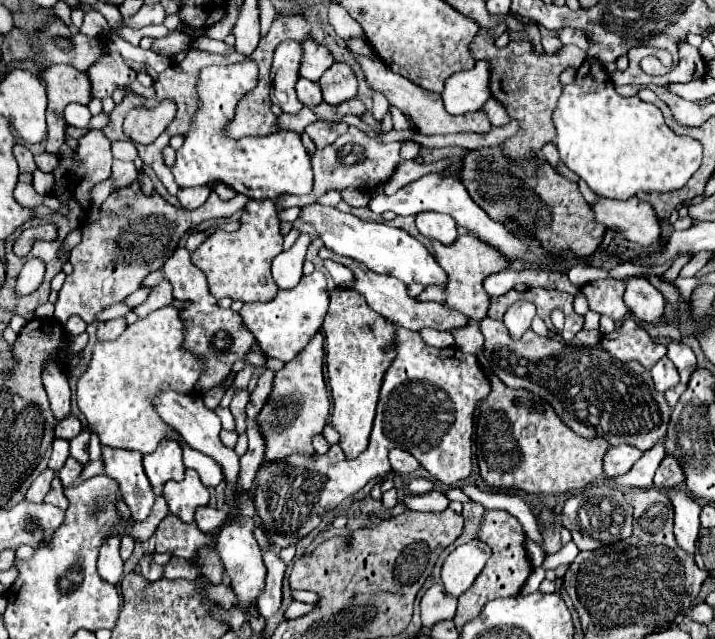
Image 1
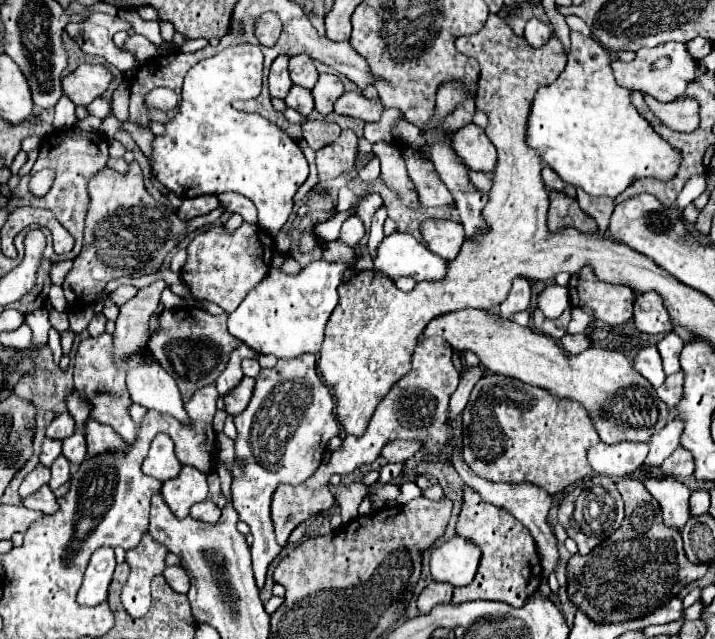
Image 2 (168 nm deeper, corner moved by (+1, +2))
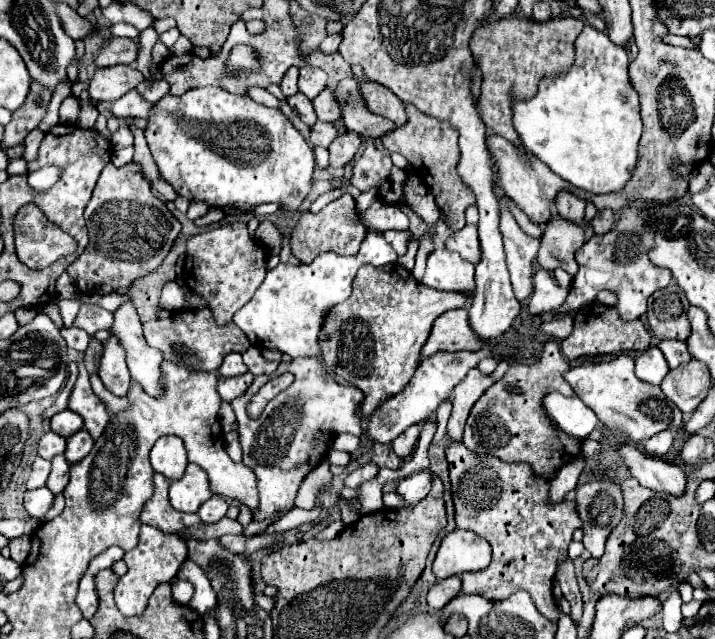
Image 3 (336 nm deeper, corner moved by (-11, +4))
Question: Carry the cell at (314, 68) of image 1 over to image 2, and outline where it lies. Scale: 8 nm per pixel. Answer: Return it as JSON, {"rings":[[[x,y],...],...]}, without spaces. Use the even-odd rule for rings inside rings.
{"rings":[[[296,54],[290,58],[290,78],[298,86],[304,86],[308,90],[314,88],[318,80],[318,70],[308,54]]]}

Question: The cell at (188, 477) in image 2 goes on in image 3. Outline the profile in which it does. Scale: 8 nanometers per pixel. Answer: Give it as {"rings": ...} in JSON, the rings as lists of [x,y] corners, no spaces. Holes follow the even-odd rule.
{"rings":[[[188,464],[180,480],[170,484],[170,504],[180,512],[196,512],[212,496],[208,488],[208,476],[196,464]]]}

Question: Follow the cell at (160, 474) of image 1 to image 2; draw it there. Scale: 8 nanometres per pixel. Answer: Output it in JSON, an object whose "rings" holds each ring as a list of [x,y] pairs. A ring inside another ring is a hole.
{"rings":[[[158,434],[152,440],[146,460],[142,462],[142,472],[160,482],[166,482],[166,480],[176,478],[180,470],[182,470],[182,464],[176,458],[172,438],[168,434]]]}

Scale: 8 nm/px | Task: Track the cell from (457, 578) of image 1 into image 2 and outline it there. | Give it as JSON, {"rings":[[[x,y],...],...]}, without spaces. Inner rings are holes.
{"rings":[[[454,536],[442,546],[434,548],[430,558],[432,578],[452,586],[466,586],[474,580],[480,556],[482,552],[474,542],[462,536]]]}

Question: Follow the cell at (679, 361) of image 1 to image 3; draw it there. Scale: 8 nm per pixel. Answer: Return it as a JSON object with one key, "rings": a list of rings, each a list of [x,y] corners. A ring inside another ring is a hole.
{"rings":[[[662,340],[658,344],[658,348],[664,354],[664,358],[666,358],[666,362],[668,362],[670,368],[678,368],[680,364],[684,364],[684,362],[688,362],[692,358],[688,354],[686,344],[684,342],[678,342],[678,340]]]}

